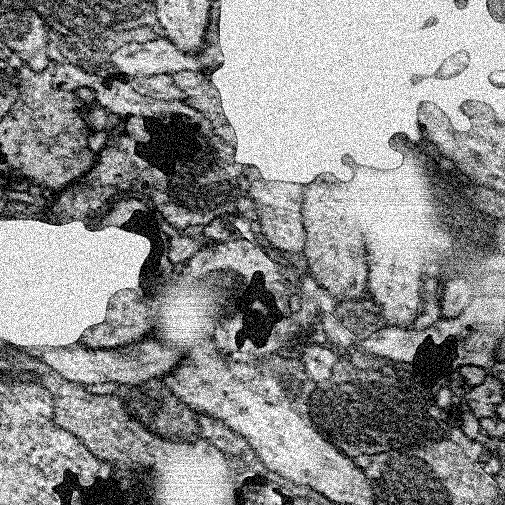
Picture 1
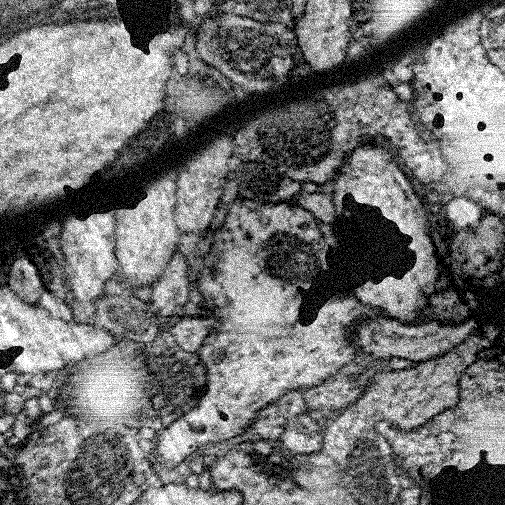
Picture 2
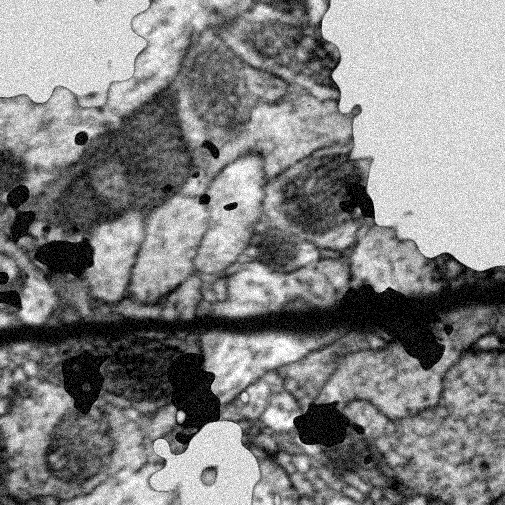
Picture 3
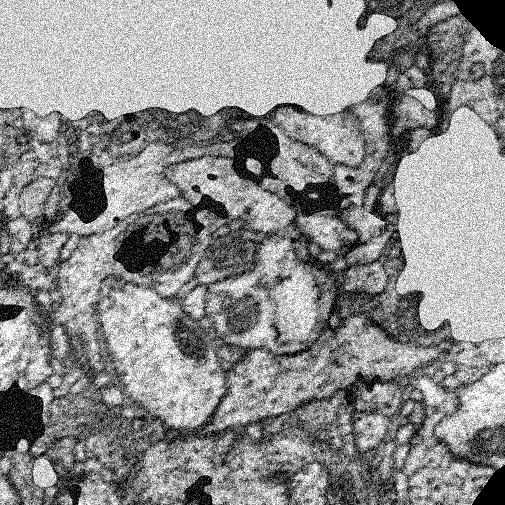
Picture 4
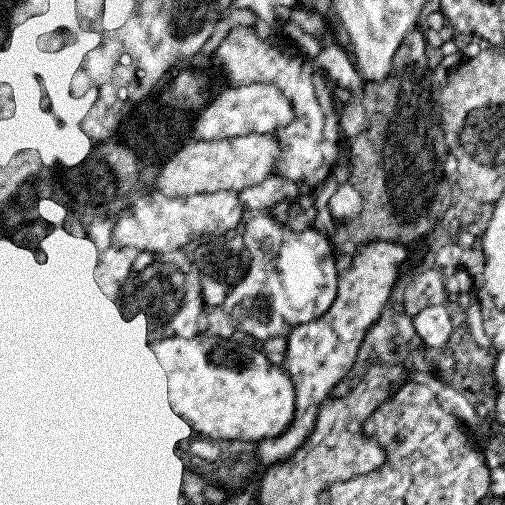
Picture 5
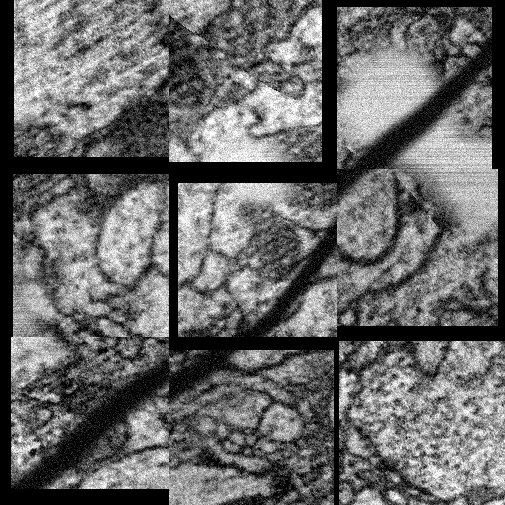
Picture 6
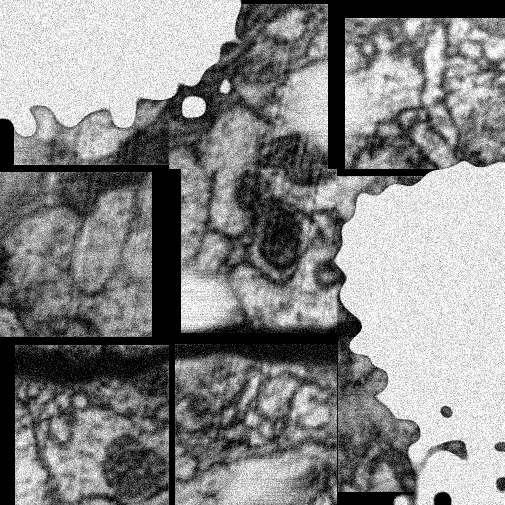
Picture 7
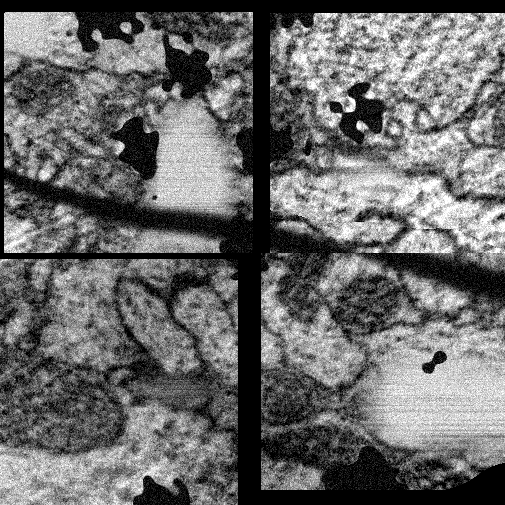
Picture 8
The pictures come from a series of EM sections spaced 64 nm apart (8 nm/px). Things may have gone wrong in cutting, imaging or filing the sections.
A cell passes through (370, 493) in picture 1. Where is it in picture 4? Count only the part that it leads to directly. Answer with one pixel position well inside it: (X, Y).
(263, 385)

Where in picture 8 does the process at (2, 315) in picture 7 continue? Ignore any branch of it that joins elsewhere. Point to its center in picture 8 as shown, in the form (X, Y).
(37, 274)

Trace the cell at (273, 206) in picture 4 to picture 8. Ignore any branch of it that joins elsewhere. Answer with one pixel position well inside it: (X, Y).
(313, 342)

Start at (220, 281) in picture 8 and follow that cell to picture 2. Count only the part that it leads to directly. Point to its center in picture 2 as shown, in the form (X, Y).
(168, 296)

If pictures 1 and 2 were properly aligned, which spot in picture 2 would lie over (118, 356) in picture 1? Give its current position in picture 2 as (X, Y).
(393, 333)

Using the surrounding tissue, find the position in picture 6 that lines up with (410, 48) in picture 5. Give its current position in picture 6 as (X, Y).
(54, 390)

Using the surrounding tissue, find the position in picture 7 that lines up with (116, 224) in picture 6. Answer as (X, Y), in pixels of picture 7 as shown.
(89, 241)

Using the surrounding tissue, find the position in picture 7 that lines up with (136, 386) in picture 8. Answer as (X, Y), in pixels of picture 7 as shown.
(71, 181)

